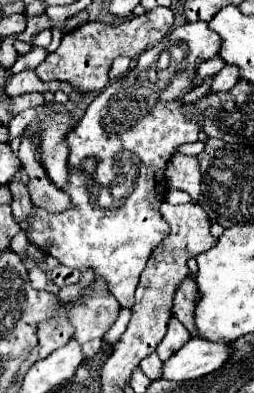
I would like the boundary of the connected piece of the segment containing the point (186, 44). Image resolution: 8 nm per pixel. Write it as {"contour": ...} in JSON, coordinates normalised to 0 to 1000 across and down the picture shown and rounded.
{"contour":[[[815,56],[720,61],[720,66],[689,71],[689,76],[673,76],[673,87],[665,87],[642,107],[626,107],[618,117],[587,122],[579,132],[563,132],[563,137],[539,148],[539,168],[531,168],[508,188],[492,188],[492,193],[476,193],[469,204],[453,204],[453,209],[437,209],[429,219],[413,219],[413,224],[374,244],[374,254],[350,265],[343,285],[335,285],[335,295],[311,305],[311,316],[264,341],[264,377],[272,377],[264,433],[272,433],[272,458],[264,458],[264,468],[248,473],[248,489],[280,504],[280,529],[256,534],[256,539],[240,539],[240,545],[209,545],[209,539],[185,539],[185,534],[169,534],[169,529],[154,529],[154,524],[130,519],[130,539],[122,539],[122,550],[106,555],[106,606],[114,606],[122,621],[138,621],[138,626],[154,626],[161,636],[193,641],[193,646],[217,651],[240,672],[256,672],[256,677],[272,677],[272,682],[303,682],[311,692],[335,692],[343,682],[374,682],[374,702],[398,702],[398,707],[421,712],[429,738],[453,748],[453,758],[469,763],[469,774],[476,774],[484,784],[516,784],[516,779],[524,779],[524,743],[531,743],[531,733],[539,733],[547,697],[563,692],[587,646],[594,646],[594,641],[610,636],[610,626],[657,601],[657,585],[665,585],[657,570],[650,570],[650,565],[634,560],[634,550],[626,550],[626,519],[650,509],[650,483],[657,483],[657,463],[650,463],[650,427],[657,427],[657,412],[665,412],[665,402],[689,392],[689,377],[697,377],[697,372],[713,372],[713,366],[728,366],[728,361],[776,361],[776,356],[783,356],[783,316],[776,316],[776,300],[768,300],[760,290],[736,290],[728,275],[705,270],[705,265],[689,265],[689,260],[705,260],[713,244],[720,244],[728,234],[744,234],[752,219],[768,214],[768,209],[760,209],[760,188],[768,188],[768,178],[783,173],[783,163],[807,158],[807,153],[831,153],[831,148],[862,142],[870,112],[878,112],[878,102],[862,102],[862,87],[839,81],[839,76],[815,66]]]}

